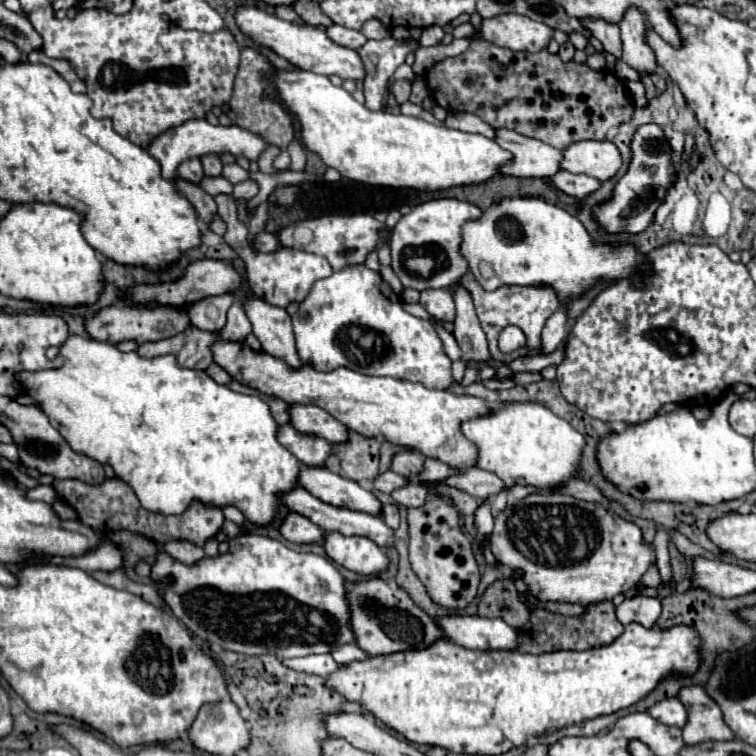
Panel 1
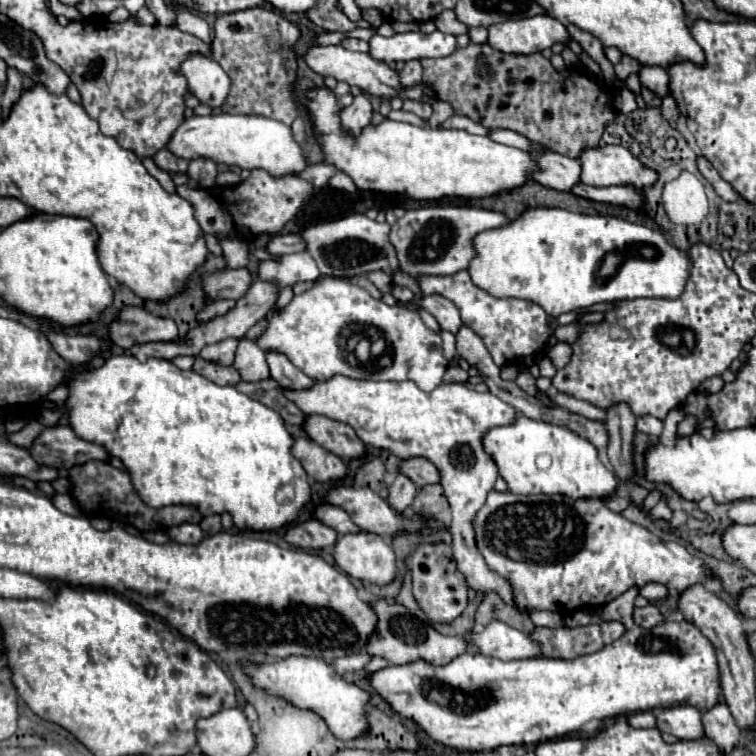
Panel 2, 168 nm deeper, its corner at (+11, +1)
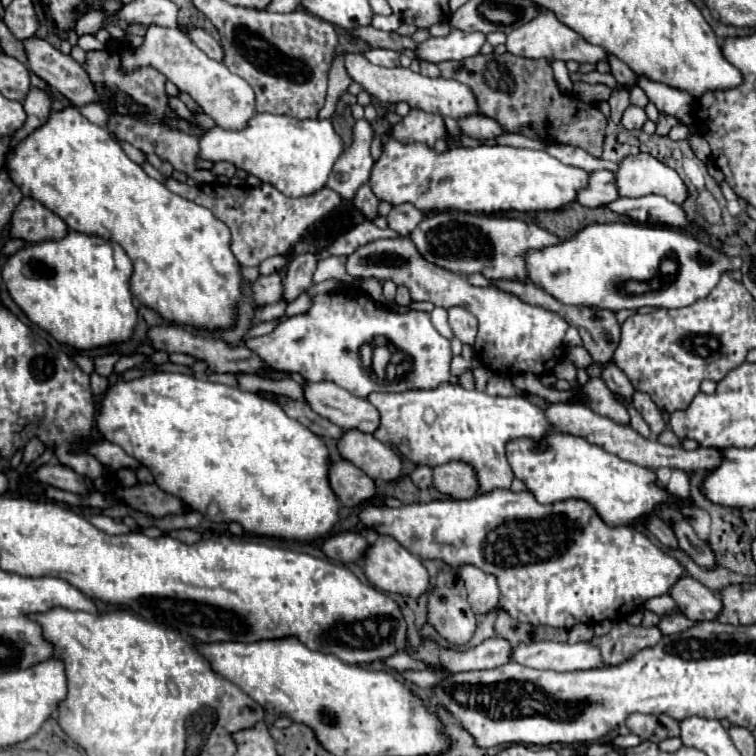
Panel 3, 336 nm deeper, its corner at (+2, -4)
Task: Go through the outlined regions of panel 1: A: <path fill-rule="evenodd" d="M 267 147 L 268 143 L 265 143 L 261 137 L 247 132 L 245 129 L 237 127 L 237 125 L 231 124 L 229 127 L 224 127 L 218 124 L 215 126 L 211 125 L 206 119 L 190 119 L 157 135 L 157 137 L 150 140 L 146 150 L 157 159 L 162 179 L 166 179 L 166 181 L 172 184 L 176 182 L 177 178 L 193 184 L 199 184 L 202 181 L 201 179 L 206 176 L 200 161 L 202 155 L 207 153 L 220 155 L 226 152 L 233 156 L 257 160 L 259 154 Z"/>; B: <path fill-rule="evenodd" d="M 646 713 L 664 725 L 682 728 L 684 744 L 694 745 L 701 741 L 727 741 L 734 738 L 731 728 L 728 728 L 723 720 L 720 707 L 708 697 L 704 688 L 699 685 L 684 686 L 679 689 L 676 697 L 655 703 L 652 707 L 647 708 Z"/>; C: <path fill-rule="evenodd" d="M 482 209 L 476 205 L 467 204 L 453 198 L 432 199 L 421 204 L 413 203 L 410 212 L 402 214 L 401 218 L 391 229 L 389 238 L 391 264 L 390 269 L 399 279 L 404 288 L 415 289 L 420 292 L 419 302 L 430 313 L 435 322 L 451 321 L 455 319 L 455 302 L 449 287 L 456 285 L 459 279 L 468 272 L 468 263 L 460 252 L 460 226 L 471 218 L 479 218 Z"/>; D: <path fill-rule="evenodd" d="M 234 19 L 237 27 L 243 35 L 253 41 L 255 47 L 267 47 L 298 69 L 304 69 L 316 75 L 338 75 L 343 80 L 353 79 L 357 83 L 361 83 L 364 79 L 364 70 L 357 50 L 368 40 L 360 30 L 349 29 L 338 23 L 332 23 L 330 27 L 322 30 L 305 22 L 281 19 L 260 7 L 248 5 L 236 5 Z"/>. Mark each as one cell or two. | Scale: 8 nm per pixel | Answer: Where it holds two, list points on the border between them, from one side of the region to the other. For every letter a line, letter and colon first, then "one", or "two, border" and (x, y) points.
A: two, border (199, 158), (187, 158), (176, 169), (178, 177)
B: two, border (676, 695), (686, 710), (686, 718), (682, 728)
C: two, border (448, 288), (425, 288), (420, 292)
D: two, border (324, 29), (324, 32), (334, 42), (356, 50)

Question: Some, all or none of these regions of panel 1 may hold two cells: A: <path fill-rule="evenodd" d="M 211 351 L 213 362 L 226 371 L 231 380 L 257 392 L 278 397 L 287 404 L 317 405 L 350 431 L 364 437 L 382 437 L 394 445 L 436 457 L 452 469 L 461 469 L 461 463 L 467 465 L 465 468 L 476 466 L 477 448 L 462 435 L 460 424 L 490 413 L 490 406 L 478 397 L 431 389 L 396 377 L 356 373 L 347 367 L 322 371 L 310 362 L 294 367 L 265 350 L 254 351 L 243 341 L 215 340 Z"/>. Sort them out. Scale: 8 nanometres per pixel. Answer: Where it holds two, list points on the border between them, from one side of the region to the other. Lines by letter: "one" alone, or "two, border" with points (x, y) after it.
A: one

